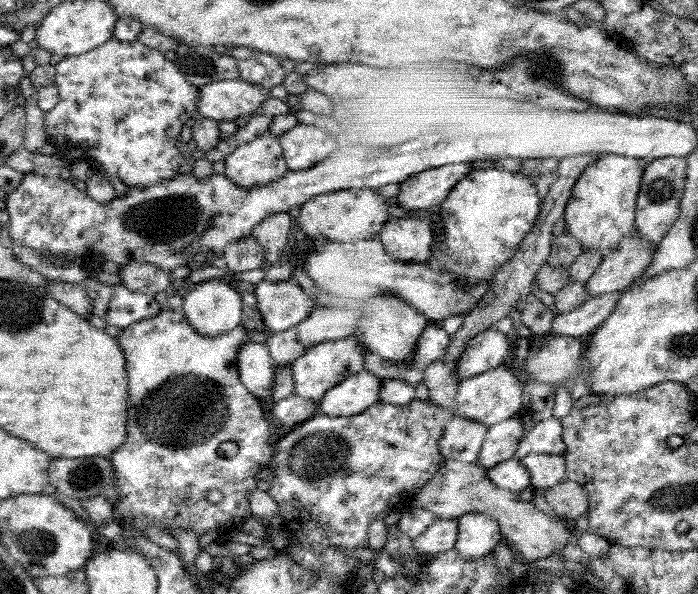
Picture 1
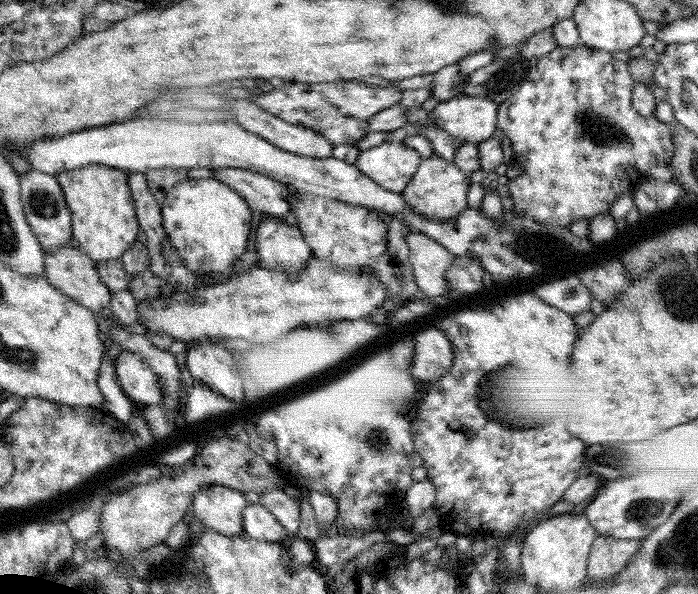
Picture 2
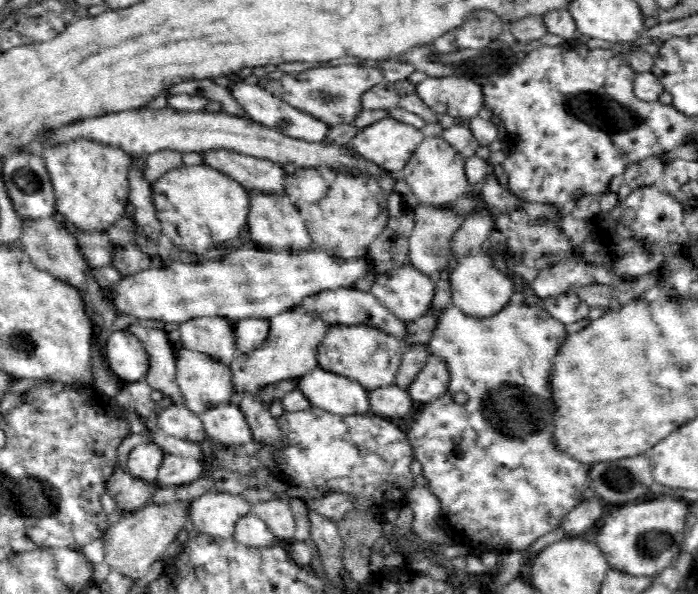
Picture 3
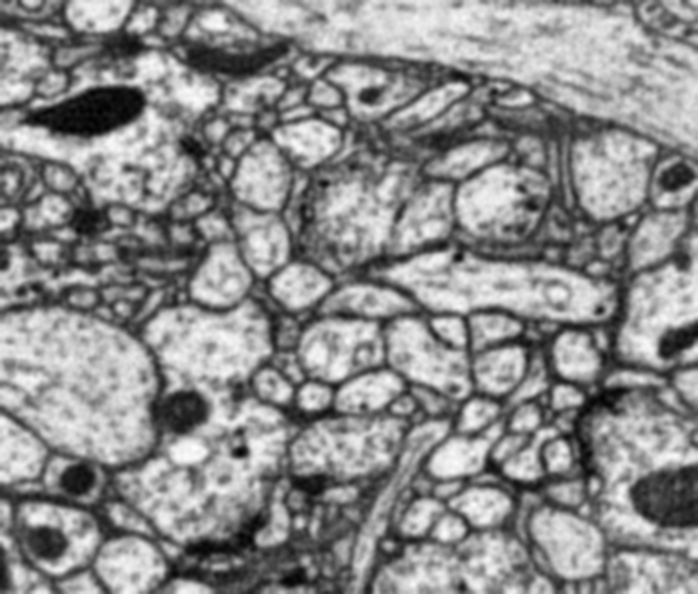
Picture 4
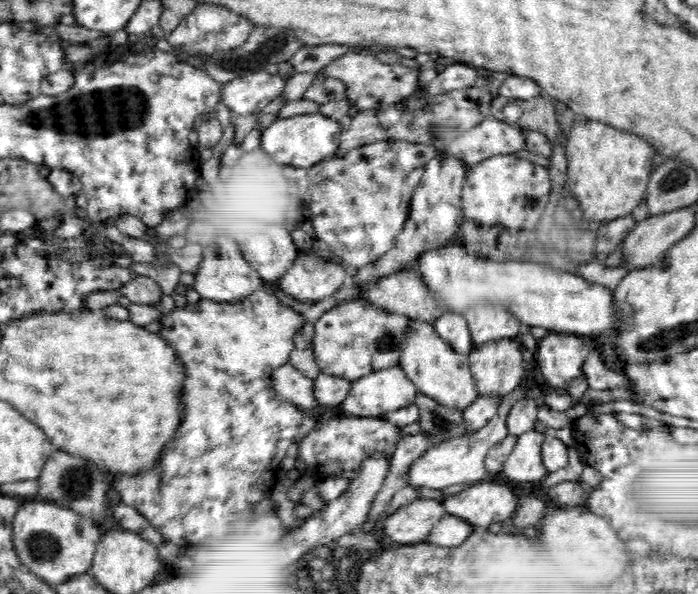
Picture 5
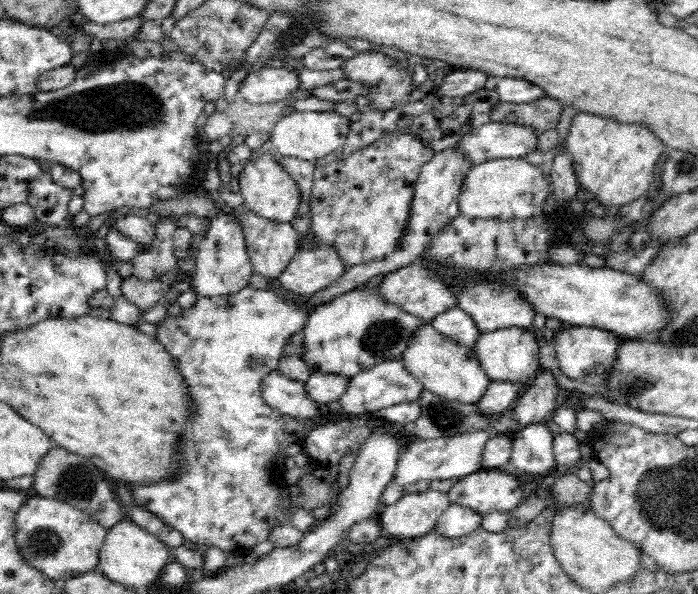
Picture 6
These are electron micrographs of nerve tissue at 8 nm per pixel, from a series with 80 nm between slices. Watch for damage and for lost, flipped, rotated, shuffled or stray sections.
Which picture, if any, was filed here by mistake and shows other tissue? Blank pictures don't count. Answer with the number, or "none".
none

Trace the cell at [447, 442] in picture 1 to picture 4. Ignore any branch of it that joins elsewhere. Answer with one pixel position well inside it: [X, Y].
[478, 413]

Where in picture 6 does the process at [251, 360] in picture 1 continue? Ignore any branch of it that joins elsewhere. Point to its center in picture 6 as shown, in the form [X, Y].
[287, 395]

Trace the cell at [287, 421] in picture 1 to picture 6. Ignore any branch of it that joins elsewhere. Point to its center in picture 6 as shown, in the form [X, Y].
[327, 388]

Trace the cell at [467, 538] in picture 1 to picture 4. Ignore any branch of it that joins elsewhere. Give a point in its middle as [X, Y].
[484, 507]

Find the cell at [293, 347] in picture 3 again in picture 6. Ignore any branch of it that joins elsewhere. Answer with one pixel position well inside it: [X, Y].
[445, 368]

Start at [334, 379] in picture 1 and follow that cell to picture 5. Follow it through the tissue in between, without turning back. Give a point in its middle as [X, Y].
[355, 340]

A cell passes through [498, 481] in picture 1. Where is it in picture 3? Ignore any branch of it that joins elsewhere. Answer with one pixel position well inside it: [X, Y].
[173, 471]

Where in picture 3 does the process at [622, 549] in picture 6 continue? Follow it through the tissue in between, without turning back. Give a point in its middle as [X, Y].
[144, 537]

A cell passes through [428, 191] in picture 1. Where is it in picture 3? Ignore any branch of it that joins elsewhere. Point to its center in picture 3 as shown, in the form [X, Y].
[253, 173]

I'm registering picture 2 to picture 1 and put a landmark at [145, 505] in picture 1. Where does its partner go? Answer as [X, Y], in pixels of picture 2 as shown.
[543, 484]

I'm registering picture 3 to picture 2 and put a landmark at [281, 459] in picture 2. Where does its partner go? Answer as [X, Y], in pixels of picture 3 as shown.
[283, 474]

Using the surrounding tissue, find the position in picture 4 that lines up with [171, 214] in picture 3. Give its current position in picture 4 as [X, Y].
[526, 214]

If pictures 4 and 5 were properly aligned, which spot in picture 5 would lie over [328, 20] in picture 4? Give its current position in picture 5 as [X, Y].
[321, 16]

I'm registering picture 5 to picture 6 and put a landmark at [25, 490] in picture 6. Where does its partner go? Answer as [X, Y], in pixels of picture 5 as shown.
[24, 493]

